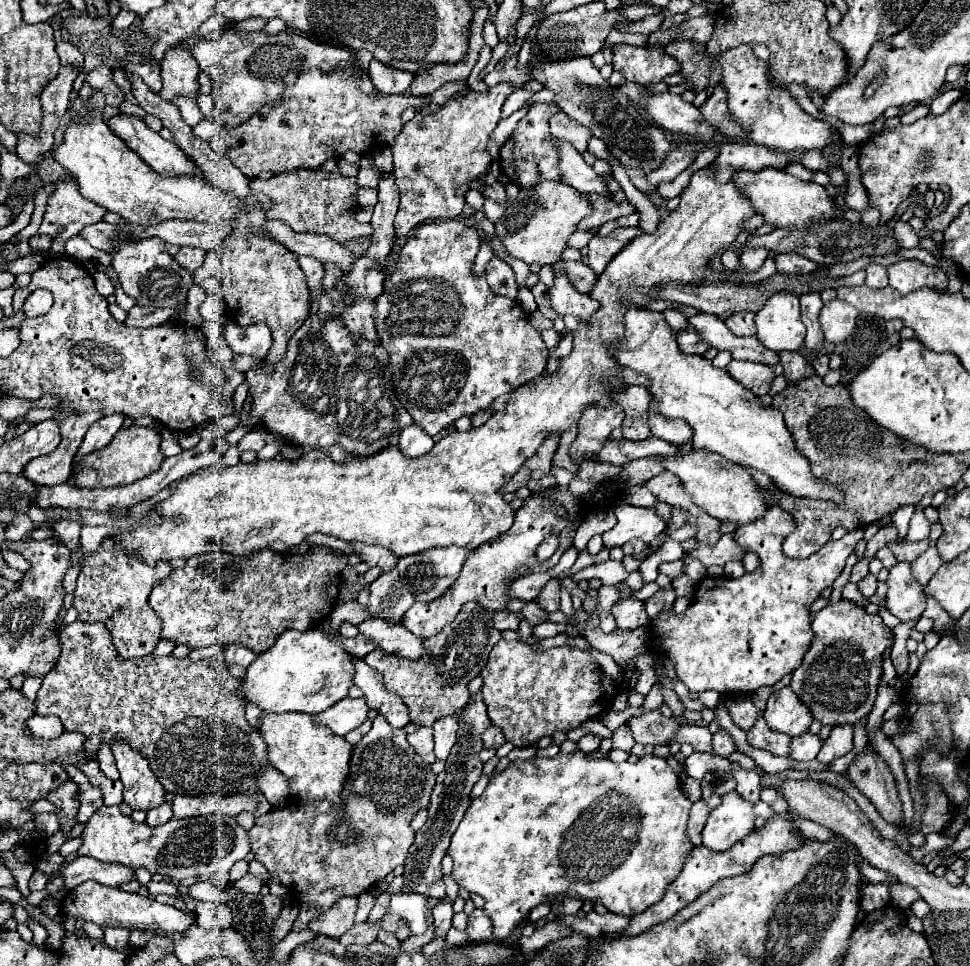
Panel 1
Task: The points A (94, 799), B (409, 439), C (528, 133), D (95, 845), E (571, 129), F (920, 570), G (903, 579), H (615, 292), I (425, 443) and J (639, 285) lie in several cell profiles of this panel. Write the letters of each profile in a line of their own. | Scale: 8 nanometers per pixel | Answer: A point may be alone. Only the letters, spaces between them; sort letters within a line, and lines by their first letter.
A
B I
C
D
E
F
G
H J

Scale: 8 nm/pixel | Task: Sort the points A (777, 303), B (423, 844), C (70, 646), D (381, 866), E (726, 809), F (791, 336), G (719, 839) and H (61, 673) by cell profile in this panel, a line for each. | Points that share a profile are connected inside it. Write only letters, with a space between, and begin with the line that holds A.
A F
B
C H
D
E G

